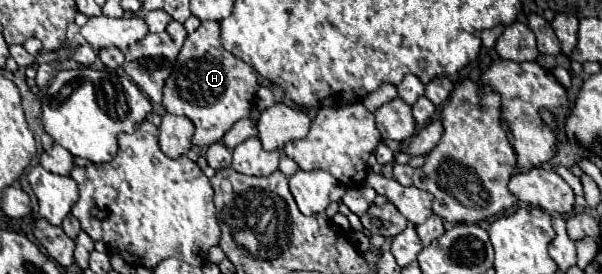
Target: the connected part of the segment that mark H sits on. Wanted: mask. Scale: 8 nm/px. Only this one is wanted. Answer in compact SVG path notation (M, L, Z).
M201 22L201 26L185 38L175 68L165 80L163 108L169 114L187 116L195 124L195 146L211 146L219 142L237 120L249 116L257 90L259 80L255 70L221 46L219 22Z

